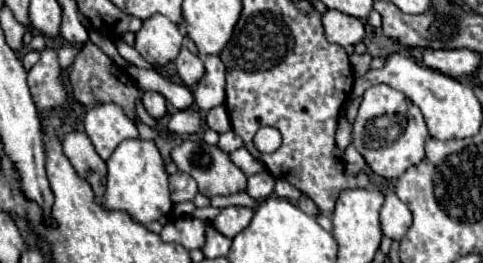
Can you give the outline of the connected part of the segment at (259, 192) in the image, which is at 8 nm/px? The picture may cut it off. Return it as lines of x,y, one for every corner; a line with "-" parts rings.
265,170
247,178
247,194
257,202
269,198
273,194
273,186
275,186
275,178
269,176
269,172

